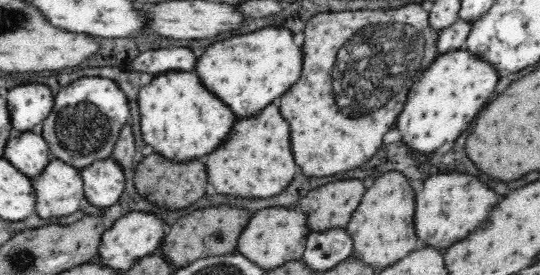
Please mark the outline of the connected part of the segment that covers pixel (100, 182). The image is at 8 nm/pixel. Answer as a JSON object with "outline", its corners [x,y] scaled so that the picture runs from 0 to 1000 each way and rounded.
{"outline":[[[209,571],[178,582],[170,600],[152,611],[148,636],[156,658],[159,738],[176,753],[213,745],[231,695],[228,607]]]}

